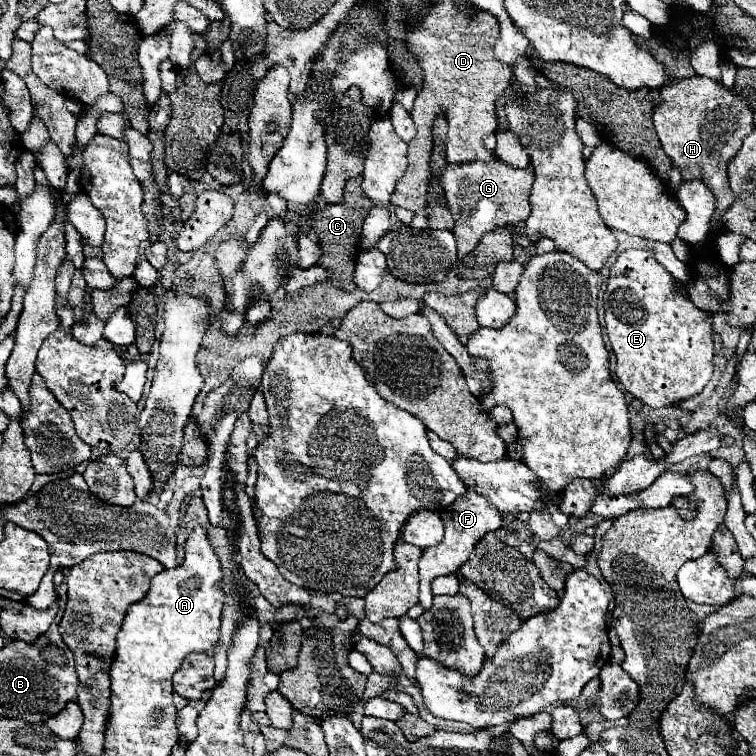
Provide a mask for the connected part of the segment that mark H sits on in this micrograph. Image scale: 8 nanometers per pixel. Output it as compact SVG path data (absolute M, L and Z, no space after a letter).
M703 76L677 80L671 86L661 88L659 100L661 104L653 112L653 126L665 154L671 158L673 166L681 170L683 180L695 180L695 176L699 176L699 180L707 180L711 192L715 192L715 220L711 220L711 248L709 242L703 244L701 248L691 248L687 264L695 270L695 276L701 276L697 272L699 262L713 264L715 274L701 278L715 292L715 296L719 296L719 300L725 300L731 290L731 278L729 268L725 268L719 260L715 238L725 232L723 220L719 220L719 216L723 216L723 212L735 200L735 196L731 196L727 180L727 164L737 156L743 138L753 132L753 112L749 110L747 102L741 96L733 94L729 88L723 88L715 80Z

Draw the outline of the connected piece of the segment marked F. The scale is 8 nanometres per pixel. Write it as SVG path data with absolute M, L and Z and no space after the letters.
M467 492L465 496L457 498L447 508L447 512L441 512L441 518L445 522L445 538L443 538L443 542L437 544L437 546L425 548L423 556L419 560L419 578L421 578L419 604L423 606L423 610L431 608L431 582L433 582L433 578L457 572L461 568L461 564L469 558L475 542L481 536L485 536L487 532L501 528L501 524L503 524L501 522L501 514L495 508L491 508L491 504L483 496L479 496L475 492Z

